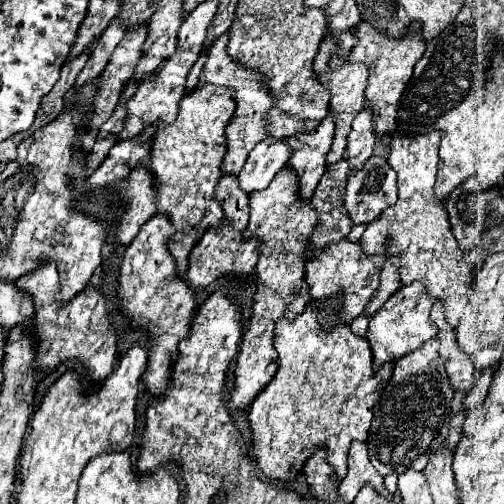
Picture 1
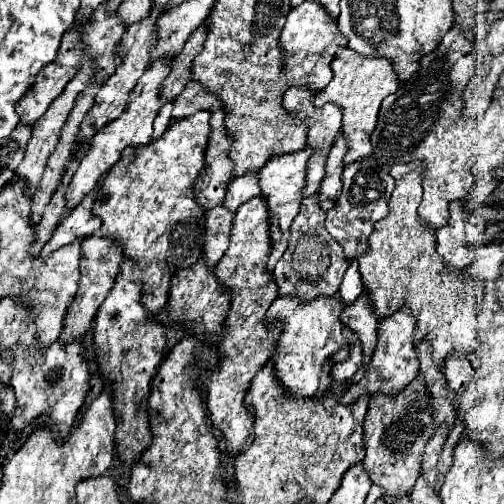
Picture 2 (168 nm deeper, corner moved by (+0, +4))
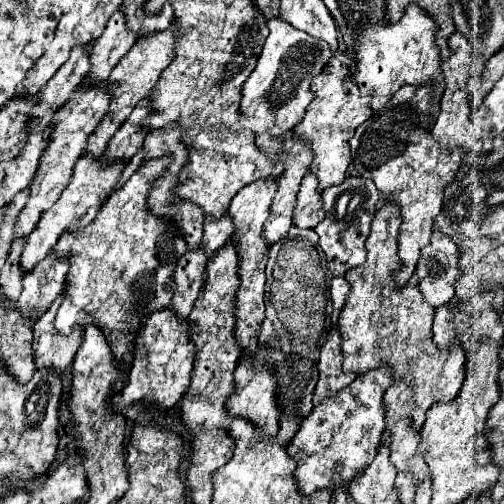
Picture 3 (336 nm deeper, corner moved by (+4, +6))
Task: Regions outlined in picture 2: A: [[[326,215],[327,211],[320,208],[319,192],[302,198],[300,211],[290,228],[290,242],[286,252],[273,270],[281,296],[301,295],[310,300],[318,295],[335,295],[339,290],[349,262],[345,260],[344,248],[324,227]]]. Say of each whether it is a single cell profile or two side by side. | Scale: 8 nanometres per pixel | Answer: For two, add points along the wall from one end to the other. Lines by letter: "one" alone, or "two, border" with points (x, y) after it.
A: one

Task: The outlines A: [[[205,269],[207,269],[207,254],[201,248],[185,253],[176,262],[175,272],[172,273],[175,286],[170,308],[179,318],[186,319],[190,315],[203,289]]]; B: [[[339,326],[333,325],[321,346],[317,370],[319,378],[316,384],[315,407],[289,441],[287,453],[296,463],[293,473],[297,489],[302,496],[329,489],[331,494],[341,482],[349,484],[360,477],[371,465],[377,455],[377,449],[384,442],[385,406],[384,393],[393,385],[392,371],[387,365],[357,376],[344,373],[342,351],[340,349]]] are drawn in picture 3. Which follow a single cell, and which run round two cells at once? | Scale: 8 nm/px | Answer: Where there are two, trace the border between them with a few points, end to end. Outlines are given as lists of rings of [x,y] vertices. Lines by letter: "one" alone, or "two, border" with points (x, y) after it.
A: one
B: two, border (356, 375), (353, 381), (344, 388), (341, 388), (333, 396), (316, 402)

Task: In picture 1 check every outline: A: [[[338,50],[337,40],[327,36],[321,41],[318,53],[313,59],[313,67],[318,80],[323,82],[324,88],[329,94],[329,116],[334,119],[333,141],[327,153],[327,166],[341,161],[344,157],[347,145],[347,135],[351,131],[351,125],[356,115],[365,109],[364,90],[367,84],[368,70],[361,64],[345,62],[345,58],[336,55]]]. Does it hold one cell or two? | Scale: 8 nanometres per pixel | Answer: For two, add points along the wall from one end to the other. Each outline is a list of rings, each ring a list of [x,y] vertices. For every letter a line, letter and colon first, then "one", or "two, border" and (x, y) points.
A: one

